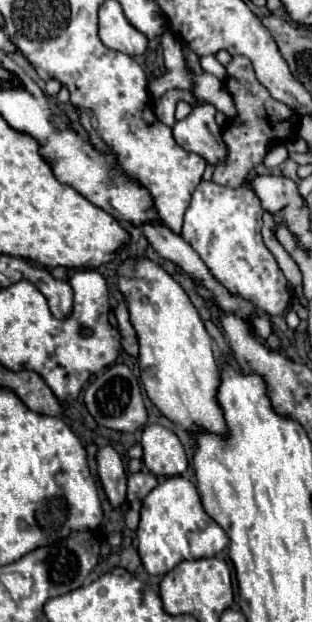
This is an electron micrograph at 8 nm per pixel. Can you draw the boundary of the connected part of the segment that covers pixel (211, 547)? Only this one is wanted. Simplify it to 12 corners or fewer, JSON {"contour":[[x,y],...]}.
{"contour":[[181,476],[143,498],[137,550],[149,574],[211,558],[225,530]]}

